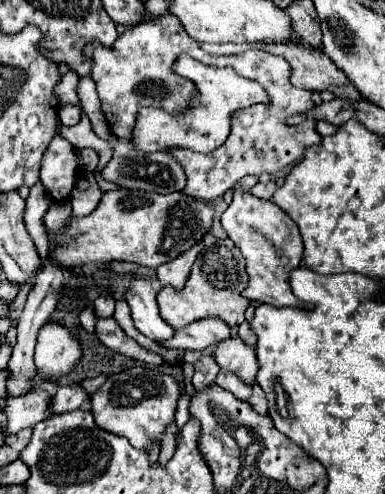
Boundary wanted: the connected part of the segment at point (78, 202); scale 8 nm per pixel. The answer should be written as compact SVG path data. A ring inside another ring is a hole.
M83 174L73 192L71 192L71 204L73 204L73 216L89 216L95 206L99 204L103 192L99 190L93 174Z

